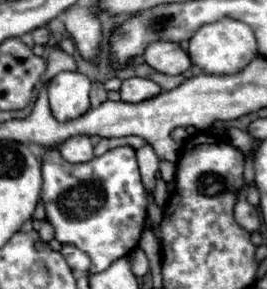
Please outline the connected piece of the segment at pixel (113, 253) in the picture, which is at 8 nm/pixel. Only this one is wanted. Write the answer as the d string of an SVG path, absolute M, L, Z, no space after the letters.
M115 147L107 151L101 157L93 157L87 163L69 163L61 157L57 149L47 149L41 159L41 173L43 173L43 189L41 189L41 201L45 203L47 221L55 229L55 239L63 245L75 245L83 249L91 257L91 273L101 273L111 265L111 261L129 255L145 229L145 217L147 217L147 199L145 199L145 187L141 183L135 149L133 147Z

